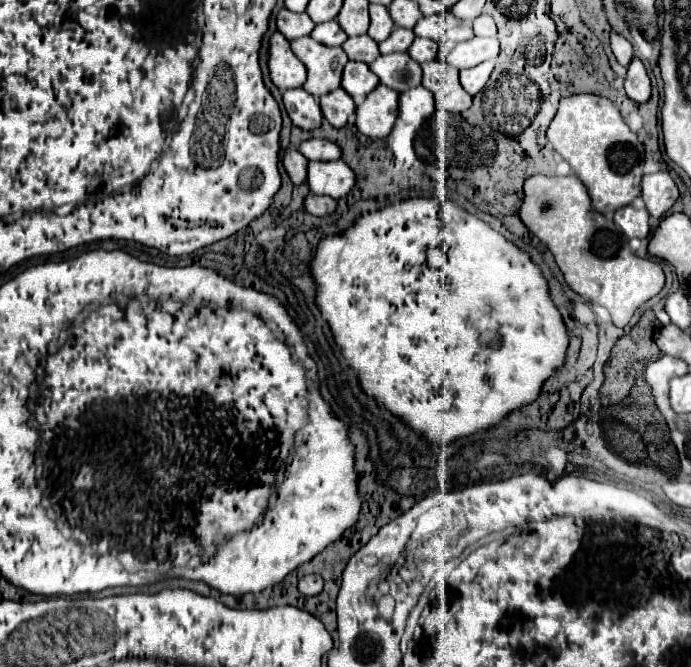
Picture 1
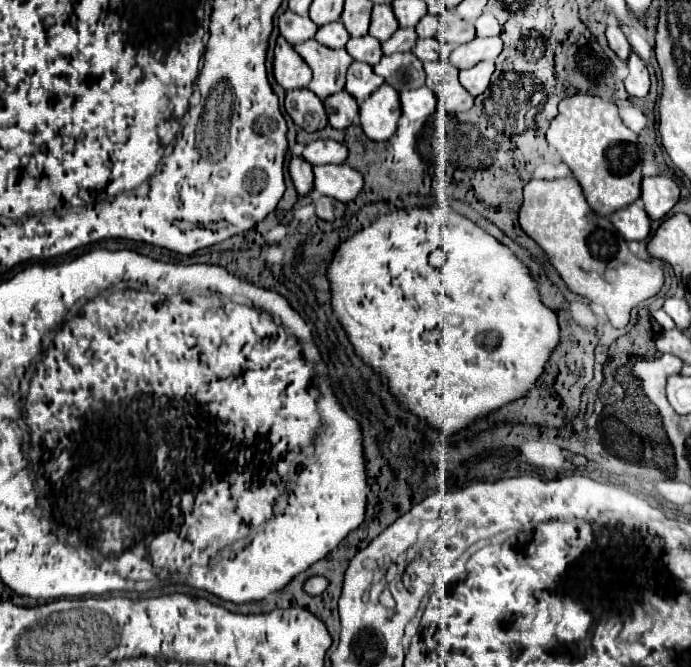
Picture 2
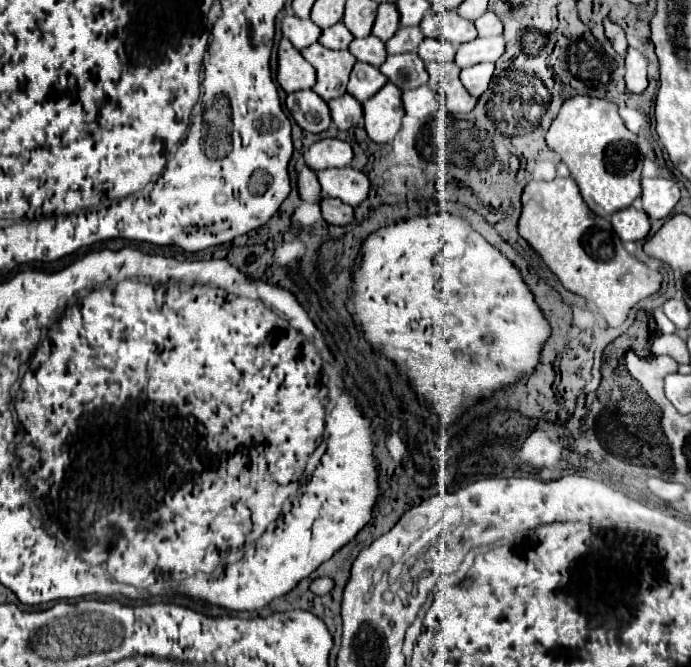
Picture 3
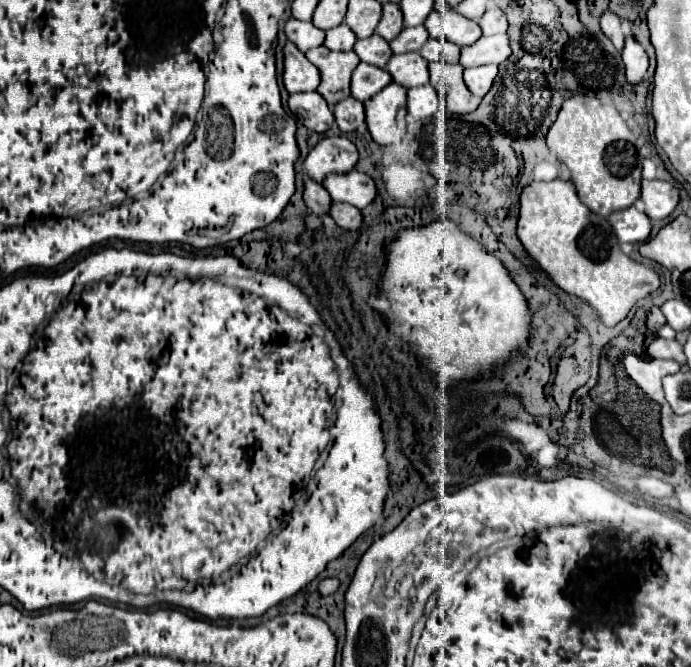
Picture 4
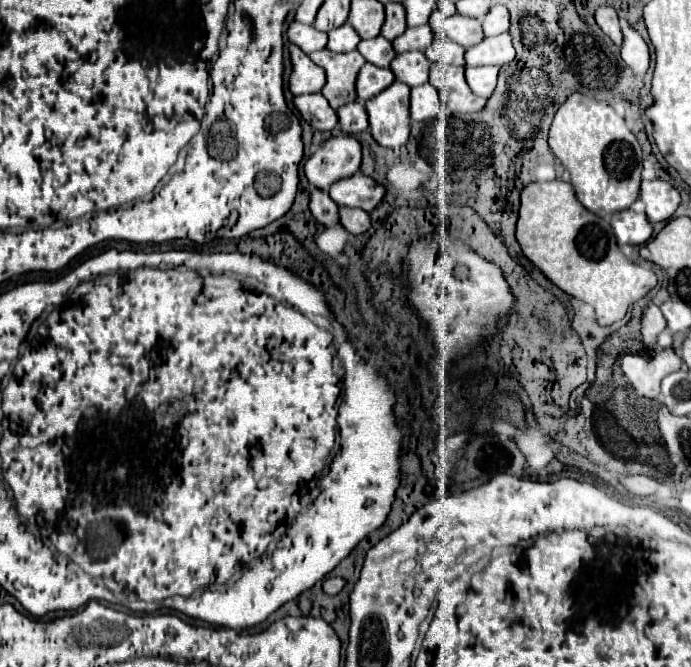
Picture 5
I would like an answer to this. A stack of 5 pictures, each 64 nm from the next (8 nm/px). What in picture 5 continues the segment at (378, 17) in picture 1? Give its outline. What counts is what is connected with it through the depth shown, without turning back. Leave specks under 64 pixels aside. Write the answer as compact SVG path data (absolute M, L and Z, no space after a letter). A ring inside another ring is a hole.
M396 2L384 4L384 10L386 10L386 18L384 18L380 34L392 42L406 30L406 12L404 12L404 6Z

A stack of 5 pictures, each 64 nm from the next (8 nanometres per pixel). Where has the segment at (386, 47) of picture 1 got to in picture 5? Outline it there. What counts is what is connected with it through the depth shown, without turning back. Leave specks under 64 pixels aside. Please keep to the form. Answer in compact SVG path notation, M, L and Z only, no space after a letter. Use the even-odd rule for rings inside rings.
M426 24L426 26L408 28L402 36L398 36L392 42L392 46L396 48L398 54L402 54L402 52L408 52L408 50L424 50L432 40L434 40L432 28Z

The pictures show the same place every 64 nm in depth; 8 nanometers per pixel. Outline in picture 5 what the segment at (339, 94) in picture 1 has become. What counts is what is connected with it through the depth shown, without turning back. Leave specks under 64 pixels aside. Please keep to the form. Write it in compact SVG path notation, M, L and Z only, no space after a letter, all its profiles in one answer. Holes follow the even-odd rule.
M348 102L338 108L338 124L344 134L356 134L368 128L366 108L360 102Z

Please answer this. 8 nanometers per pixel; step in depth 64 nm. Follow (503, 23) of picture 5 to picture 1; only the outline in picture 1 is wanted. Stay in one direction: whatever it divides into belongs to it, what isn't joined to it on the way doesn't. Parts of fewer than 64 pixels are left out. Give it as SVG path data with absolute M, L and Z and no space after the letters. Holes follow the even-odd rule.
M482 14L474 20L474 36L496 36L496 24L488 14Z

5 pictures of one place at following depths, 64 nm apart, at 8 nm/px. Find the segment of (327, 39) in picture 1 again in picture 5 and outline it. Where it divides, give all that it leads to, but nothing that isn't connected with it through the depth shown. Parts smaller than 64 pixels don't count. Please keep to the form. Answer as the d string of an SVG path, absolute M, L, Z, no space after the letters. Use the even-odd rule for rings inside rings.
M342 24L340 28L334 28L328 32L328 48L332 52L350 52L356 50L356 44L360 42L360 36L350 24Z

